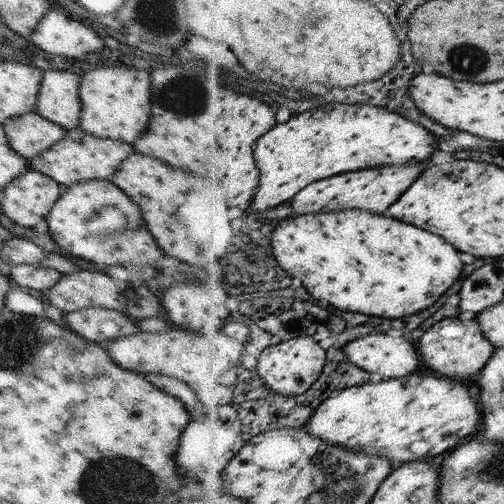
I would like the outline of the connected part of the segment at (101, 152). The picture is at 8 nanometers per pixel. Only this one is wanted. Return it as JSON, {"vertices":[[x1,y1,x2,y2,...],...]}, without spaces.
{"vertices":[[82,129,68,131,64,138,53,144,46,152,36,156,30,162,30,168,53,178,58,184,67,187,74,183,92,179,105,181,118,170,118,167,134,153,134,147,127,142,114,139,101,139,86,134]]}

